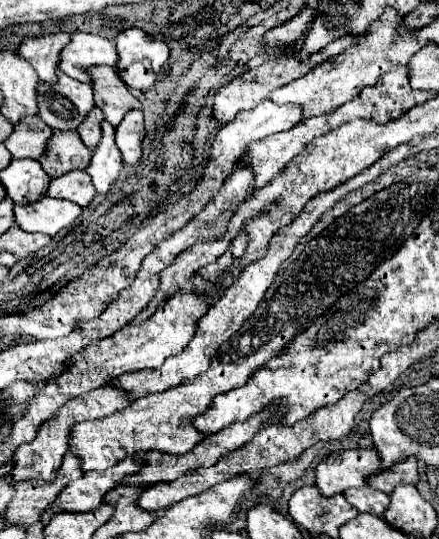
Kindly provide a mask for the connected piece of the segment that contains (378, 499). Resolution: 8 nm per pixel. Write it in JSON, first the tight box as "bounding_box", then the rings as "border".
{"bounding_box":[344,485,390,517],"border":[[[364,485],[360,489],[348,489],[344,495],[360,513],[370,513],[370,515],[382,517],[386,513],[386,509],[390,507],[390,495],[380,493],[380,491],[372,489],[370,485]]]}

